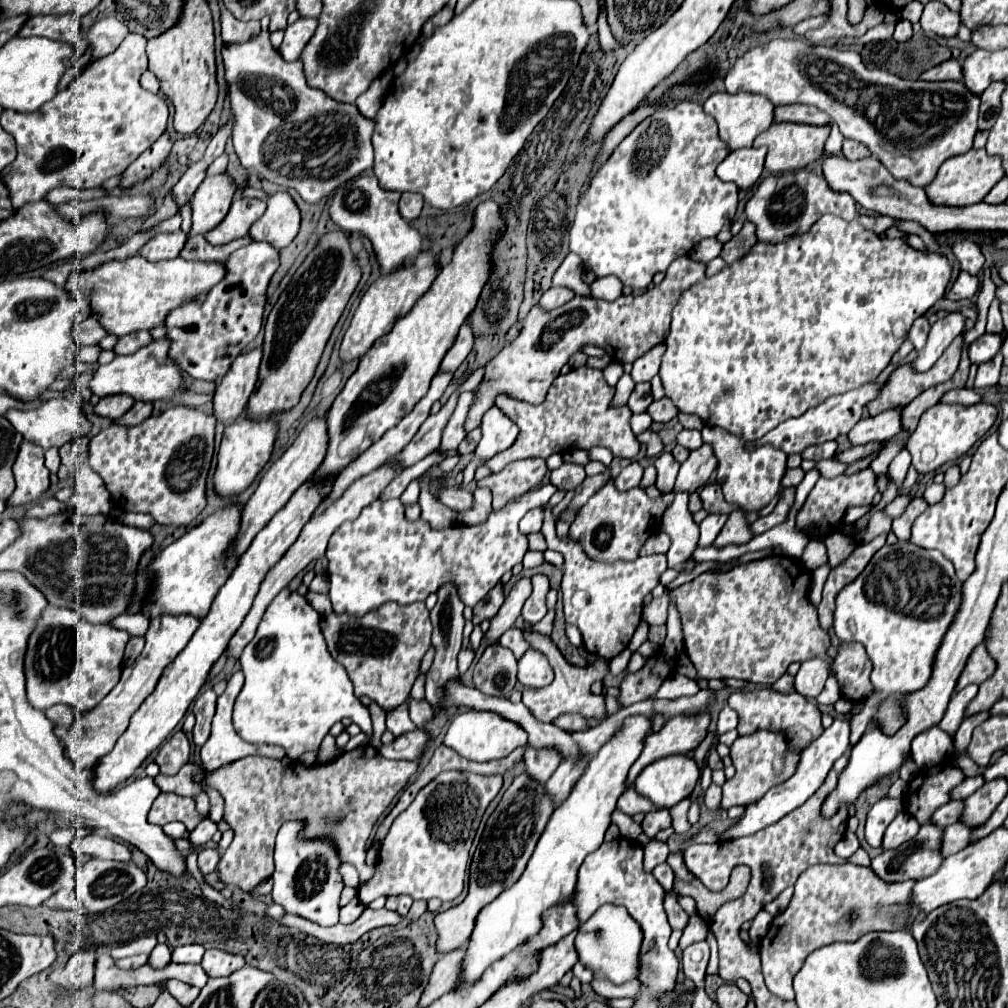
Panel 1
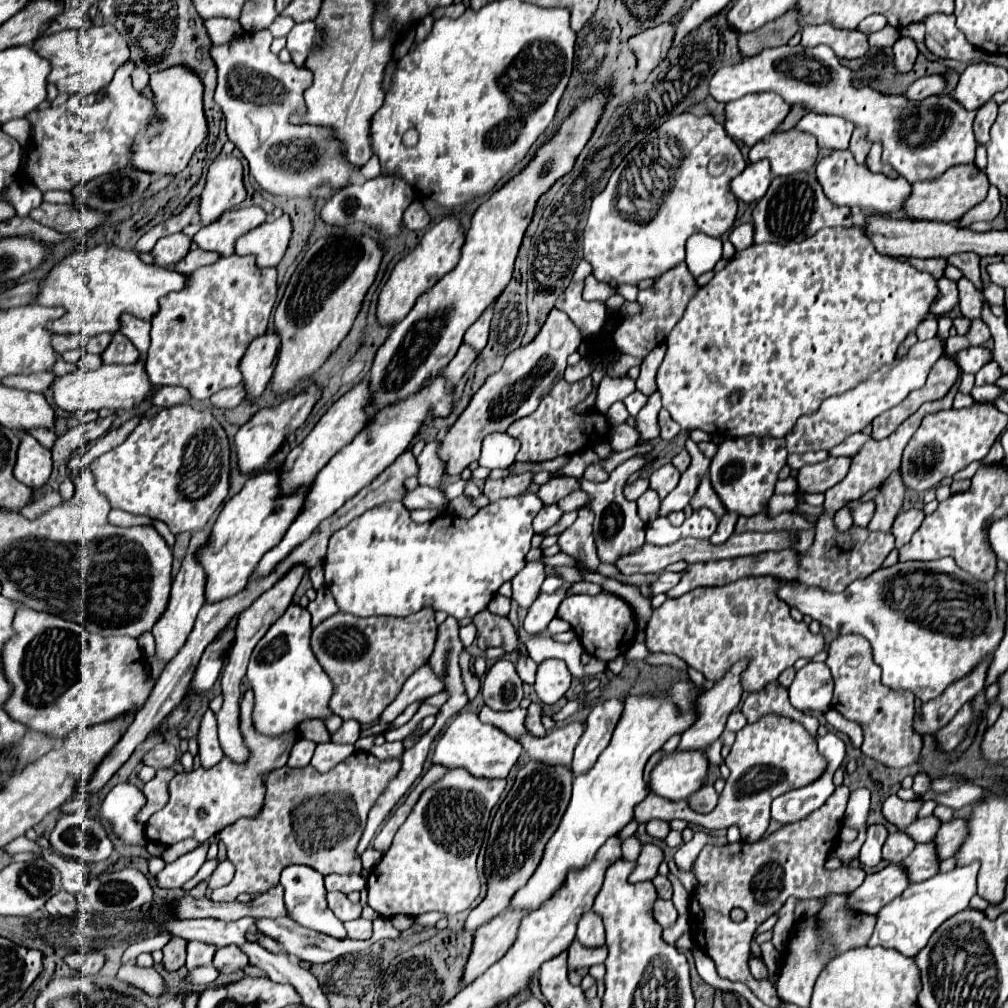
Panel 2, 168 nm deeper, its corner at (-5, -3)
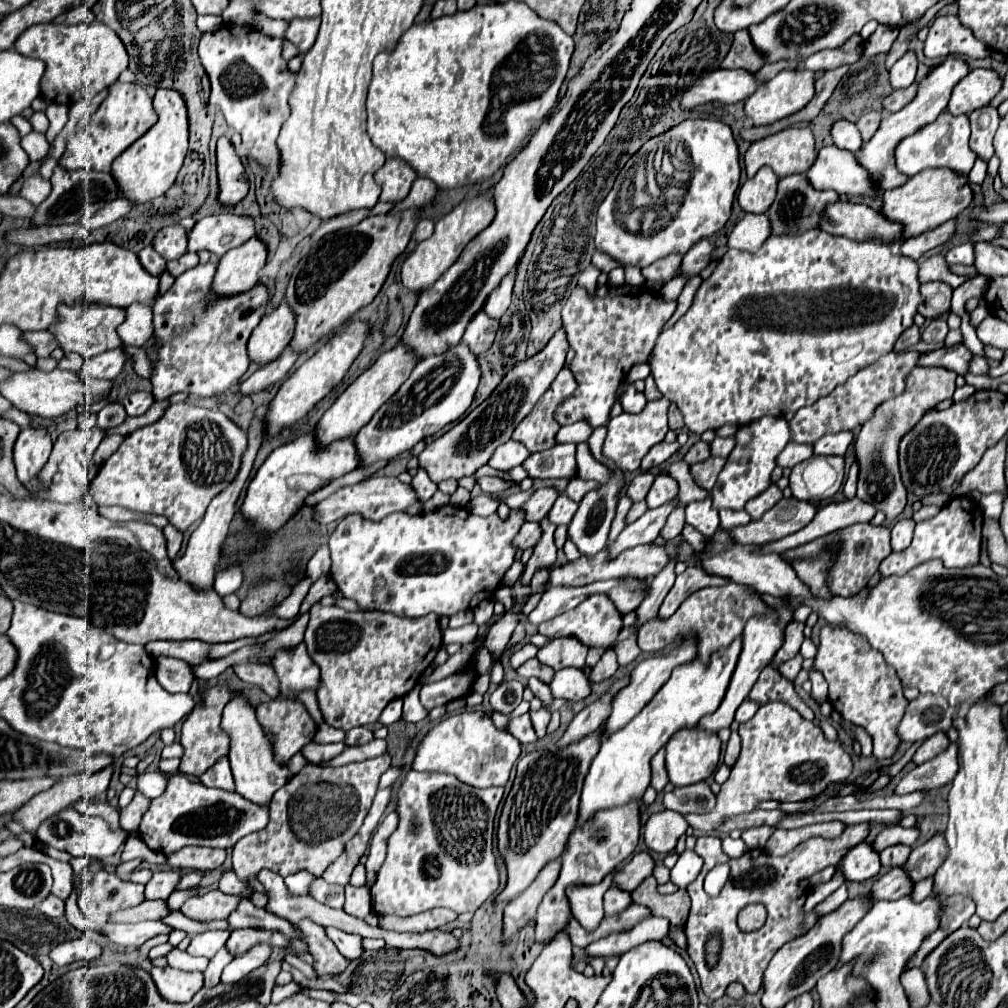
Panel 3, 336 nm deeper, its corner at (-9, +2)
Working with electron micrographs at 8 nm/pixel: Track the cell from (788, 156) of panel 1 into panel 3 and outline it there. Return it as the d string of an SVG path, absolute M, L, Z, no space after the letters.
M788 127L780 133L754 141L744 155L744 167L746 167L748 177L754 177L758 173L758 169L764 165L772 167L772 171L778 177L788 177L794 173L806 173L812 167L814 159L816 159L816 149L814 149L814 135L812 135L810 127Z

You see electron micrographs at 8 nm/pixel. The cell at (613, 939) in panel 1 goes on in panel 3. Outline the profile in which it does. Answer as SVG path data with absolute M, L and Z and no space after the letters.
M615 871L609 873L598 885L572 885L566 891L572 917L588 931L596 929L600 919L604 917L602 911L602 897L608 891Z

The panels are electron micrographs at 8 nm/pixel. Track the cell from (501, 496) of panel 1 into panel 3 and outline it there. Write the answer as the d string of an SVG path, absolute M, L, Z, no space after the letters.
M482 477L482 479L476 479L476 483L480 485L480 489L484 493L490 493L490 495L500 495L512 487L512 483L506 483L502 479L494 479L494 477Z

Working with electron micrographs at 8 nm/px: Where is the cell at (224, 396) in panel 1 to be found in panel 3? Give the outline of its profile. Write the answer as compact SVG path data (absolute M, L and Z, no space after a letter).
M284 301L276 309L266 313L248 339L250 359L258 365L266 365L276 359L292 341L296 327L294 319L296 315L292 315L292 309Z

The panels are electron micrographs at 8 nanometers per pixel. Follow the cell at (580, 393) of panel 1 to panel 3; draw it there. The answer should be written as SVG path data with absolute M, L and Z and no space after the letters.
M564 367L552 381L550 389L538 399L534 409L516 427L512 439L526 445L530 453L554 447L554 435L560 425L554 419L554 409L576 389L576 379L568 367Z

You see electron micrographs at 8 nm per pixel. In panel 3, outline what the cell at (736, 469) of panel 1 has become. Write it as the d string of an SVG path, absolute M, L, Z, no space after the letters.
M762 417L740 427L736 439L738 443L718 475L716 487L710 491L716 509L744 509L746 501L770 487L770 473L776 467L776 457L790 441L790 427L784 417Z

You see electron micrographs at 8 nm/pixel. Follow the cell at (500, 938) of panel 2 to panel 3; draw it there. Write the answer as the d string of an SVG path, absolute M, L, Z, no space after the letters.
M554 859L538 873L538 877L532 881L528 889L504 909L504 937L506 939L518 933L536 915L536 909L542 897L556 883L558 873L560 873L560 859Z

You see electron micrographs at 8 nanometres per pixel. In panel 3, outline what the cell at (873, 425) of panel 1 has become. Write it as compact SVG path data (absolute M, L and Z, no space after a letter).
M842 431L836 435L824 435L814 443L814 455L844 455L852 445L854 435L850 431Z

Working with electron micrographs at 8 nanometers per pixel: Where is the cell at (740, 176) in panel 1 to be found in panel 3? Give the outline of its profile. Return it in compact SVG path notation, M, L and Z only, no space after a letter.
M762 167L738 191L738 203L746 213L766 213L776 199L778 177L770 167Z

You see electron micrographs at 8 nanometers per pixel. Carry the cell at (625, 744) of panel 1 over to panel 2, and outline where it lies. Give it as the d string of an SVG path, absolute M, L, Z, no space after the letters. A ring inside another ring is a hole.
M688 682L674 684L666 698L654 694L642 698L625 695L624 712L614 728L608 748L598 756L596 764L590 768L588 774L574 778L572 800L562 816L562 822L554 832L554 836L548 840L544 856L536 872L528 880L528 884L520 888L516 896L512 896L510 900L512 910L532 912L540 908L546 900L554 896L558 888L562 888L570 870L580 870L588 866L594 860L598 848L632 820L634 806L642 802L650 792L648 784L642 778L648 758L672 734L682 734L694 722L696 718L692 710L694 700L696 700L696 692ZM676 708L680 708L678 716L676 716Z

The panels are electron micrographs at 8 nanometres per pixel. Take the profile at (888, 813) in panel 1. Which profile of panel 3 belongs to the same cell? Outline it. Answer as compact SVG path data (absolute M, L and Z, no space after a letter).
M870 843L856 845L840 863L840 873L846 881L866 881L880 871L880 855L872 851Z

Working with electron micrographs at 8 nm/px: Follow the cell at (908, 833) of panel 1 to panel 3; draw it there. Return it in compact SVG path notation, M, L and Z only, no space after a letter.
M892 845L880 853L880 863L882 863L882 867L900 867L906 863L908 855L910 855L910 847Z

